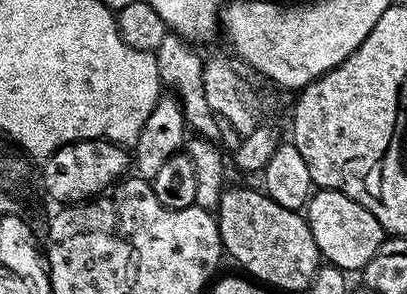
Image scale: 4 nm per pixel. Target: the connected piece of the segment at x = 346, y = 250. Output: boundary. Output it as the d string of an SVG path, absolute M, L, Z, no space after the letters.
M315 190L304 208L304 214L319 256L329 266L347 273L358 273L368 265L368 261L372 261L372 257L376 257L384 238L382 226L368 209L364 209L364 205L352 201L352 197L339 191Z

